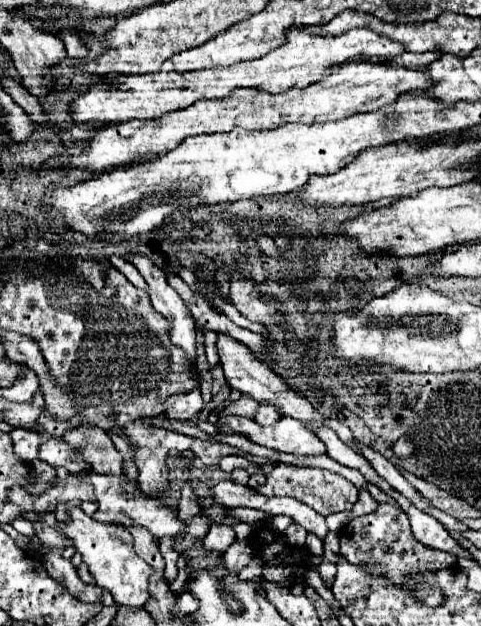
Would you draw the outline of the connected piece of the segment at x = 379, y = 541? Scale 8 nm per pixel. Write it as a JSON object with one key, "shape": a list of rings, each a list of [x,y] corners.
{"shape":[[[378,503],[378,507],[362,517],[354,517],[340,531],[340,555],[348,559],[352,565],[380,565],[380,575],[384,575],[394,587],[408,591],[414,599],[418,599],[426,607],[440,607],[444,601],[444,593],[436,585],[428,585],[422,579],[412,581],[422,575],[422,571],[440,571],[446,567],[456,567],[456,557],[444,551],[428,549],[418,543],[410,531],[408,515],[402,509],[390,503]]]}

